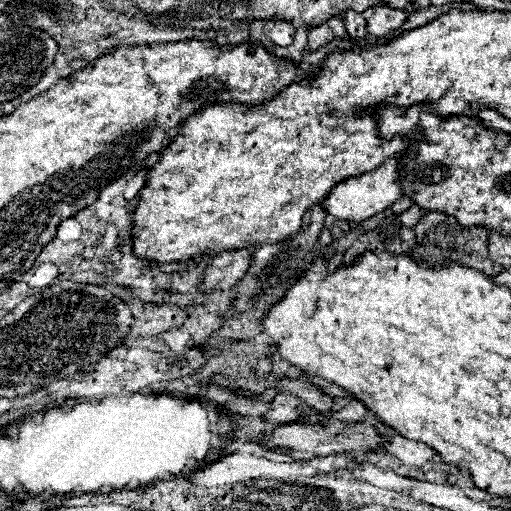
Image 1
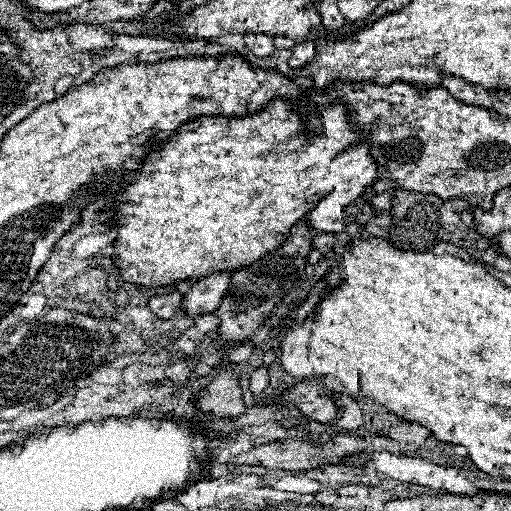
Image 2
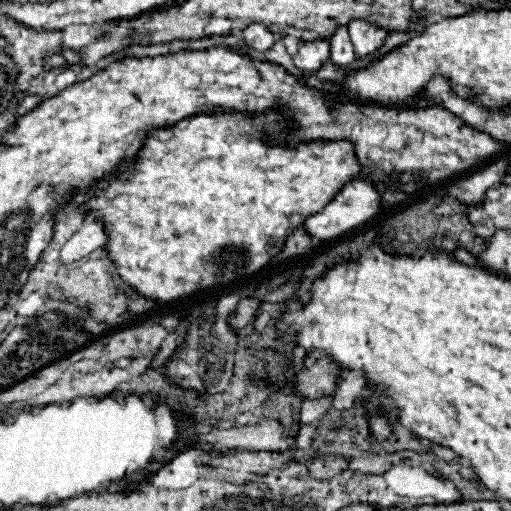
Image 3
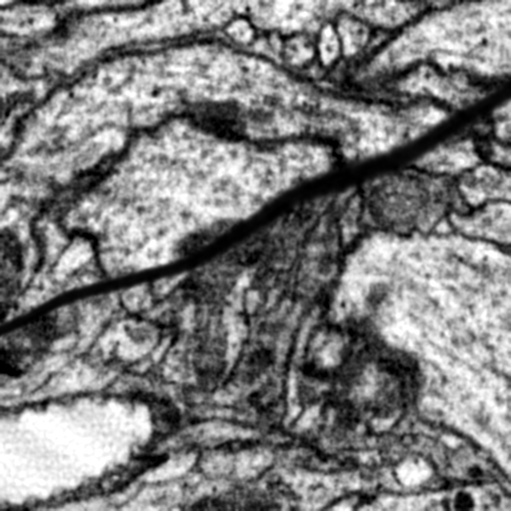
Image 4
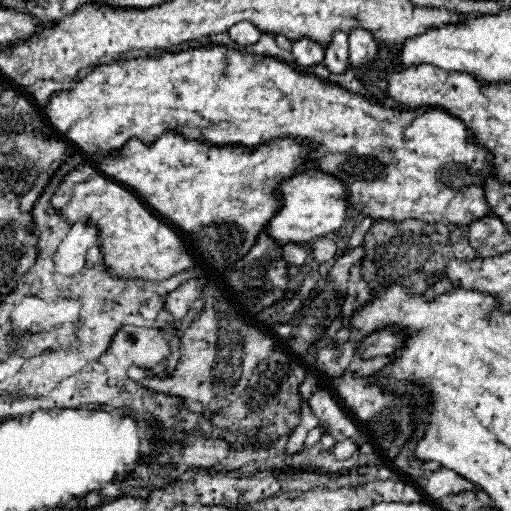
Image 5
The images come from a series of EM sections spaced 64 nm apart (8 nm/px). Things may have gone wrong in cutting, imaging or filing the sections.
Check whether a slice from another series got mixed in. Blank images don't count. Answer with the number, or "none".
none

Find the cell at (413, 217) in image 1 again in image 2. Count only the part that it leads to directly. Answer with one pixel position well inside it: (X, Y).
(381, 202)

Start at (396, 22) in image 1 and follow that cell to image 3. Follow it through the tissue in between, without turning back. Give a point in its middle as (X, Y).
(366, 37)

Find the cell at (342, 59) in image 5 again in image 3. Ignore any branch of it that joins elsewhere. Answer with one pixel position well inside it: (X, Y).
(343, 52)

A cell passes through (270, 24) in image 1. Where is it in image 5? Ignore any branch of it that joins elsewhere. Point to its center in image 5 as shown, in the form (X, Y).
(244, 32)

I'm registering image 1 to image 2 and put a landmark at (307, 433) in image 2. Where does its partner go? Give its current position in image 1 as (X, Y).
(306, 422)

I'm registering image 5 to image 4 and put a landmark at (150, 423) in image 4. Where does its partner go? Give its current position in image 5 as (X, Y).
(161, 437)

